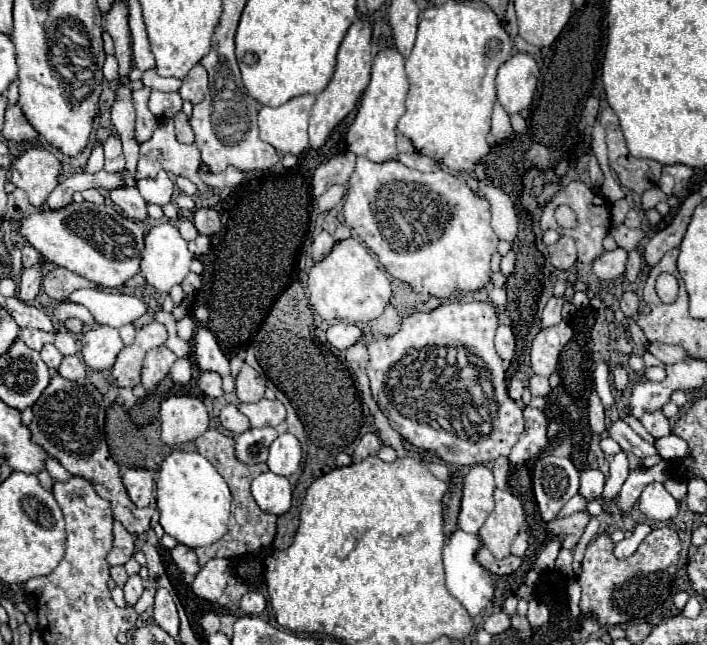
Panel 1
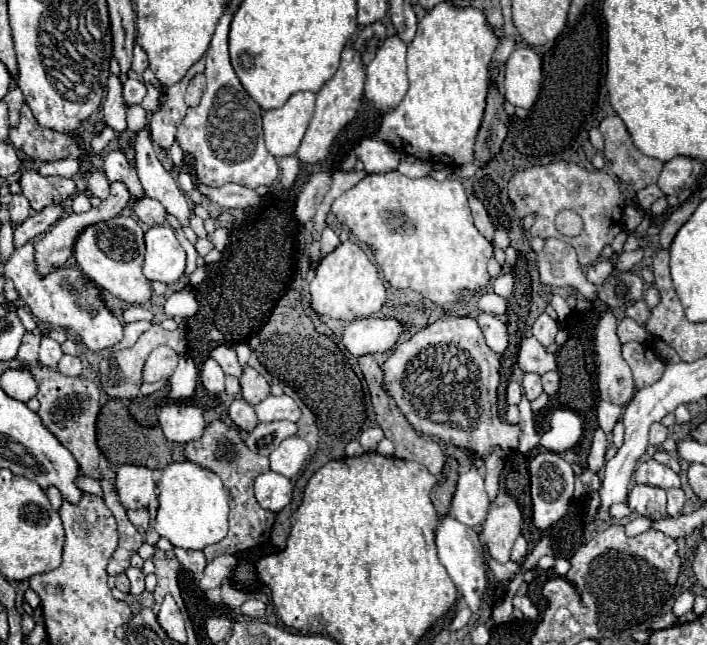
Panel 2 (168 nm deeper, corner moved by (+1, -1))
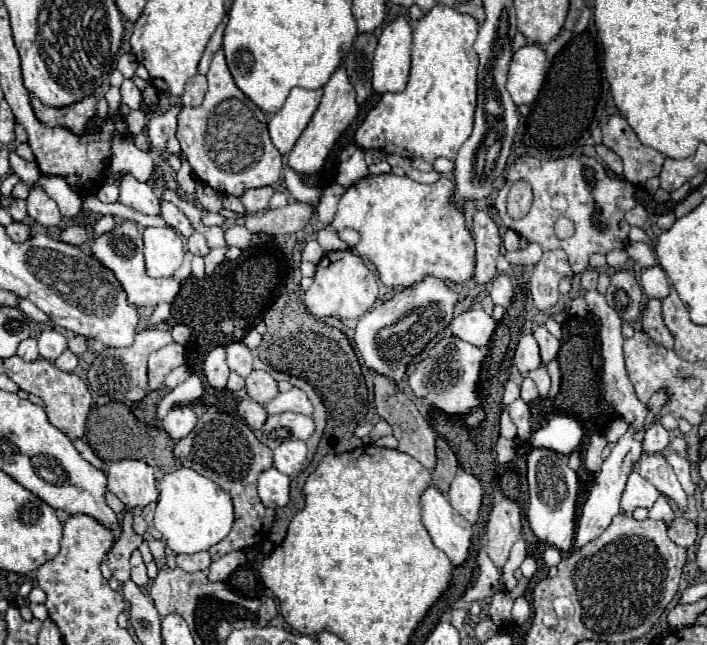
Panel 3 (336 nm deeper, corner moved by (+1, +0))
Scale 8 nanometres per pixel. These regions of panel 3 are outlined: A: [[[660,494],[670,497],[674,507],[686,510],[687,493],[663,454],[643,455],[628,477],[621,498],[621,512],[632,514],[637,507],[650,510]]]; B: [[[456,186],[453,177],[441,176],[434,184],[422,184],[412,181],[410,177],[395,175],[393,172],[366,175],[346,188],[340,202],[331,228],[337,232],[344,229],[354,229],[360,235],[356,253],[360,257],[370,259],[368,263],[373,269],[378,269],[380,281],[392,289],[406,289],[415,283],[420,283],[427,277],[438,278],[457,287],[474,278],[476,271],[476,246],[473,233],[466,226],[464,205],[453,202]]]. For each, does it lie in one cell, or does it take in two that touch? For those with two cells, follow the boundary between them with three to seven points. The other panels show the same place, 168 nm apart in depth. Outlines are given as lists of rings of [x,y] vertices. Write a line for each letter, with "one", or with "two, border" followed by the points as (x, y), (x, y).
A: two, border (636, 469), (639, 474), (661, 493)
B: one

